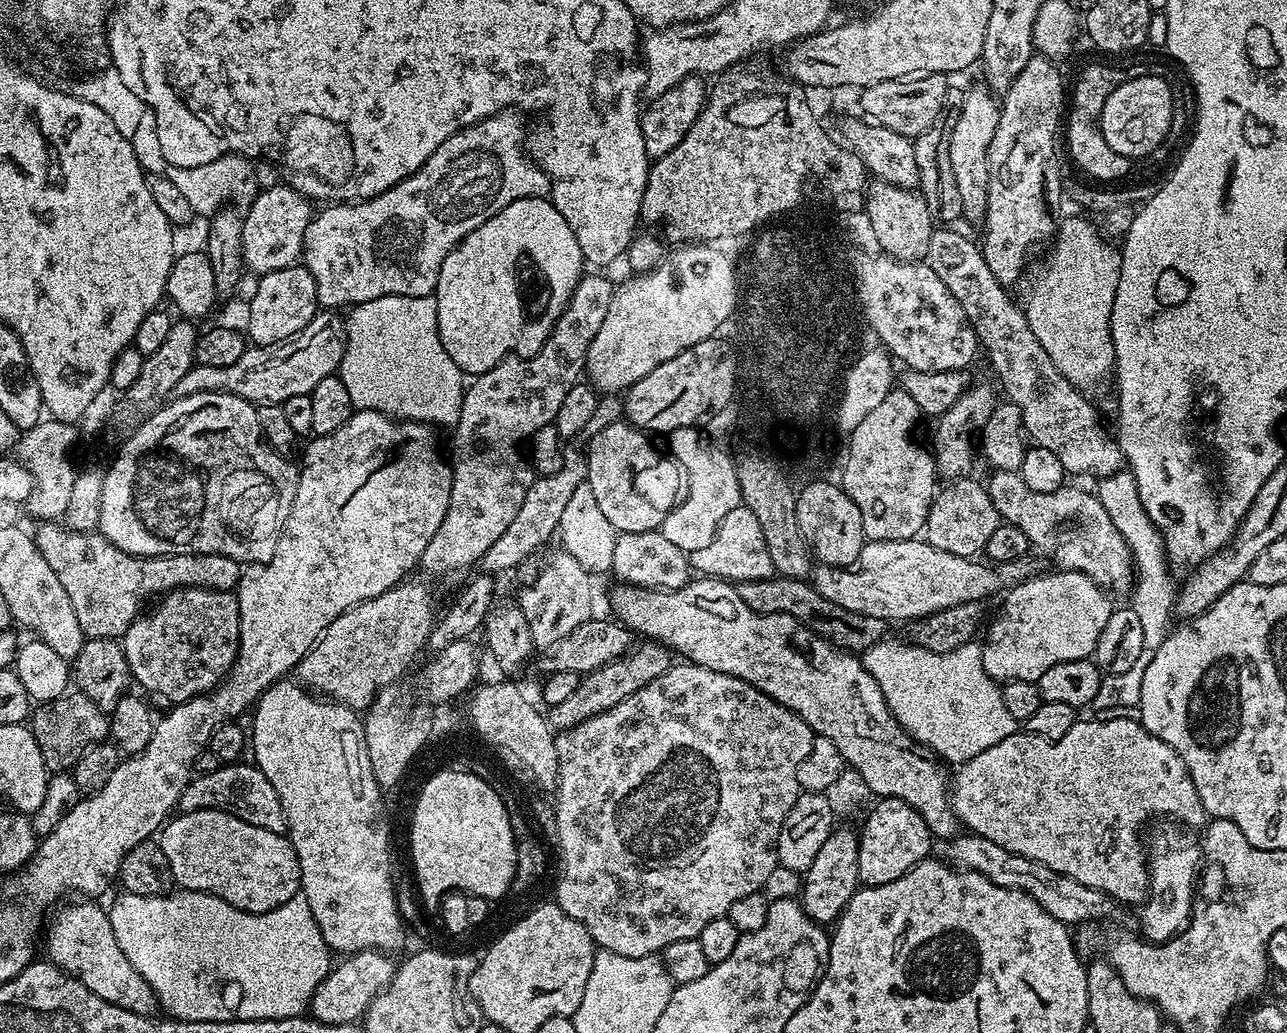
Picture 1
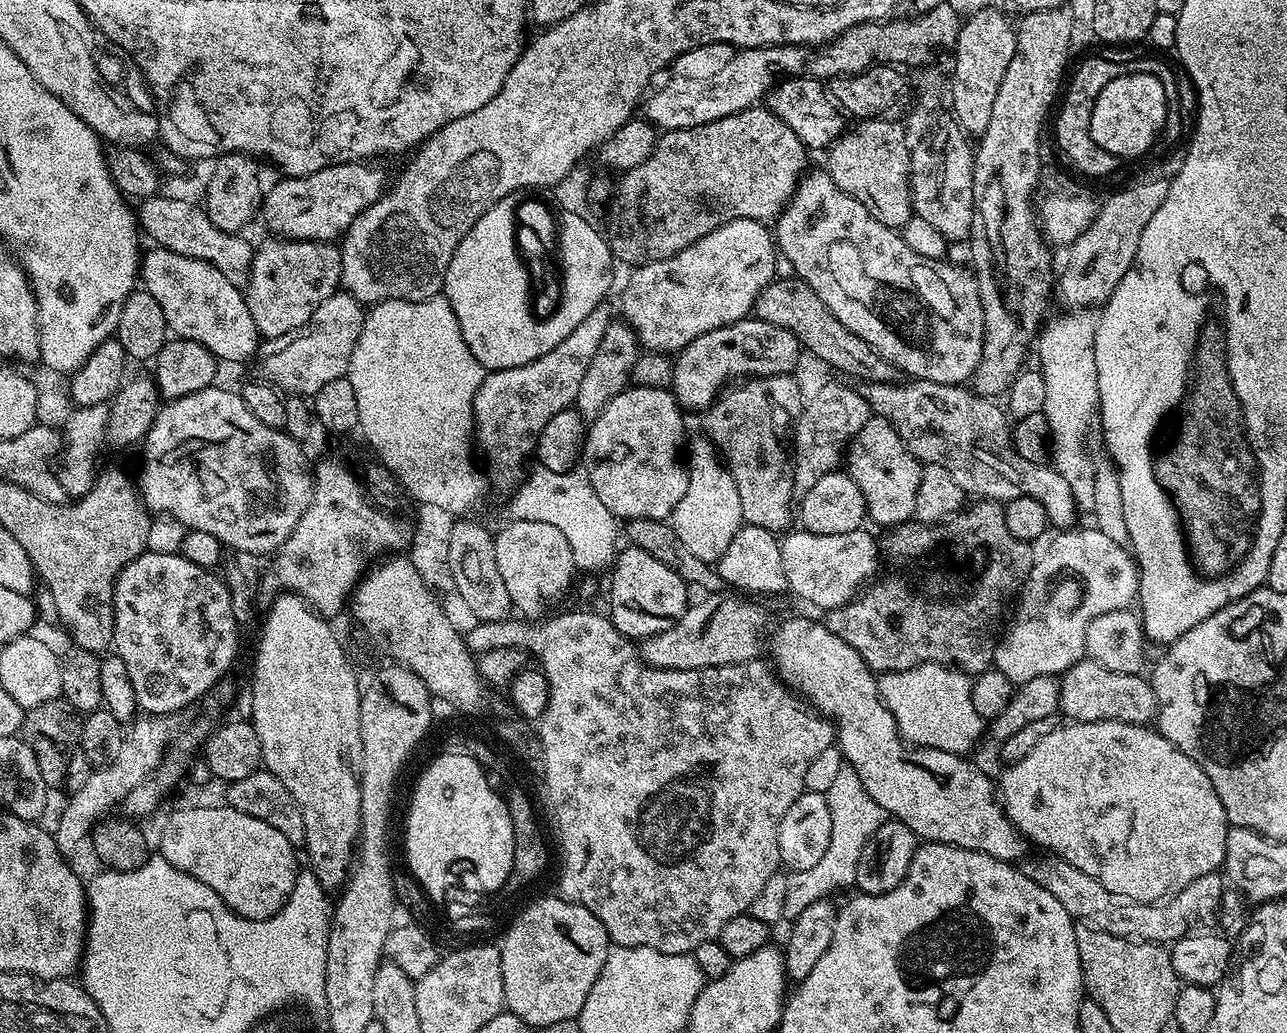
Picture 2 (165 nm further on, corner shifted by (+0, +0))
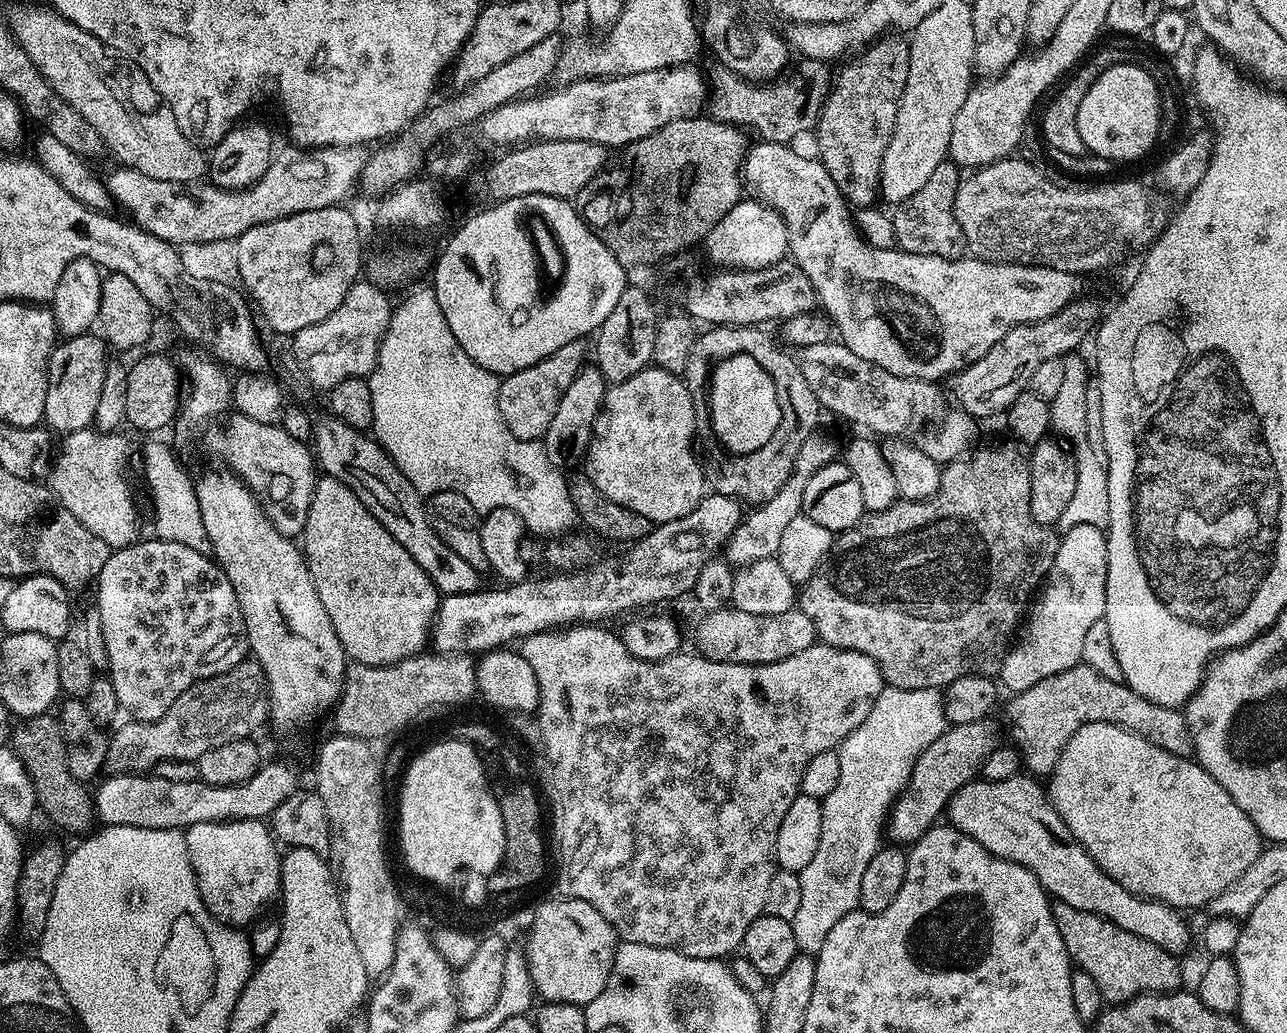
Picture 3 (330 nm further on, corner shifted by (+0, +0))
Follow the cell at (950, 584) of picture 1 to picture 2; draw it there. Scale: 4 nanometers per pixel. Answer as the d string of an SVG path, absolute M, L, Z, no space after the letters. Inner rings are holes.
M861 526L850 530L850 534L789 531L780 540L787 591L816 608L824 608L823 610L831 610L855 600L861 589L877 575L876 567L879 564L881 567L882 564L881 545L866 529L867 527Z

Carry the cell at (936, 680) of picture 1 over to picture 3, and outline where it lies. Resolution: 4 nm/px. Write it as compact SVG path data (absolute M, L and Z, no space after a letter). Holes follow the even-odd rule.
M885 686L878 694L874 706L870 706L870 714L866 714L866 722L842 741L839 746L838 783L834 790L823 800L822 839L818 841L818 851L814 859L802 870L802 903L798 905L798 914L792 919L792 929L796 939L797 949L804 954L815 954L822 950L822 942L826 942L826 934L837 922L846 918L846 914L857 911L862 890L862 873L874 858L876 849L881 847L882 833L886 828L889 812L893 802L900 796L906 786L910 774L914 770L914 762L949 727L948 719L944 717L944 697L937 689L906 690Z

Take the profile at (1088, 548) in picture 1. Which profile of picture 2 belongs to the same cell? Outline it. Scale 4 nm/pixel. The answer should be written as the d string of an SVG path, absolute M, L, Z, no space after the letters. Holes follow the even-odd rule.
M929 380L900 383L864 384L862 395L869 409L898 432L898 438L902 438L910 454L914 454L917 460L924 464L942 466L946 469L946 474L950 474L950 478L954 478L954 482L958 482L958 486L962 486L962 490L969 497L997 502L1007 502L1014 498L1034 498L1048 515L1048 523L1053 529L1068 530L1077 523L1078 509L1074 494L1070 494L1070 486L1055 468L1047 463L1030 462L1027 458L1022 458L1018 450L1014 450L1005 409L1001 405L999 408L995 399L978 396L959 384L939 384Z

